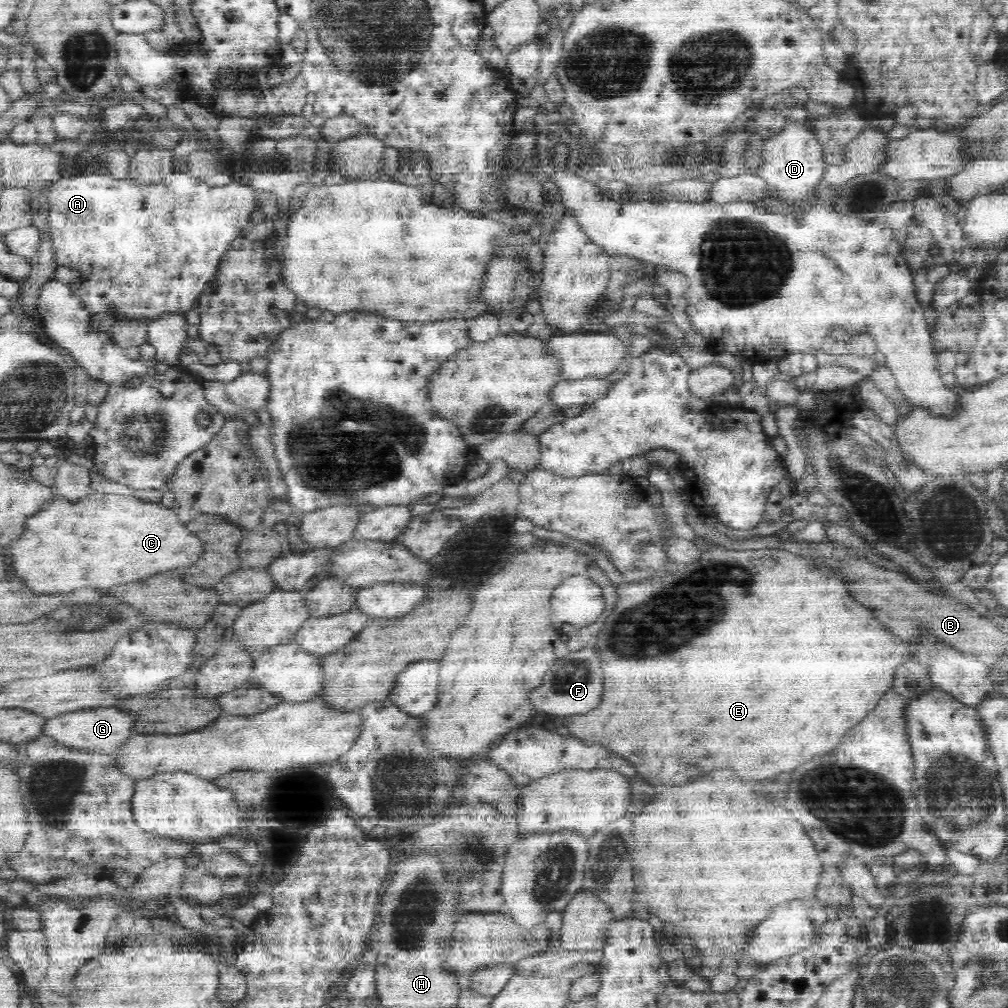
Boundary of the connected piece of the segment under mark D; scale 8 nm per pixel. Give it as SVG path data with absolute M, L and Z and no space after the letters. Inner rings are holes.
M788 122L778 134L764 141L764 162L757 172L770 183L780 198L802 198L806 192L813 192L817 184L824 179L827 169L824 148L808 122Z

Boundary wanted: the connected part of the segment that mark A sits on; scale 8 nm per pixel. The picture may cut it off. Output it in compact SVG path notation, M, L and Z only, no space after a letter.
M188 173L176 174L170 178L164 178L158 184L138 184L129 178L126 180L116 180L108 174L85 174L72 175L64 177L54 182L47 194L48 199L48 226L53 234L53 249L61 266L72 266L87 276L87 283L73 285L73 289L80 294L85 304L88 304L90 312L98 313L113 308L120 318L138 318L145 316L146 318L154 318L162 312L188 312L195 309L197 300L202 292L205 291L209 280L214 278L215 272L218 270L222 257L229 249L230 243L240 236L244 235L247 227L251 226L252 212L258 210L258 192L256 188L248 184L246 181L232 181L224 186L209 186L199 181L191 180Z

